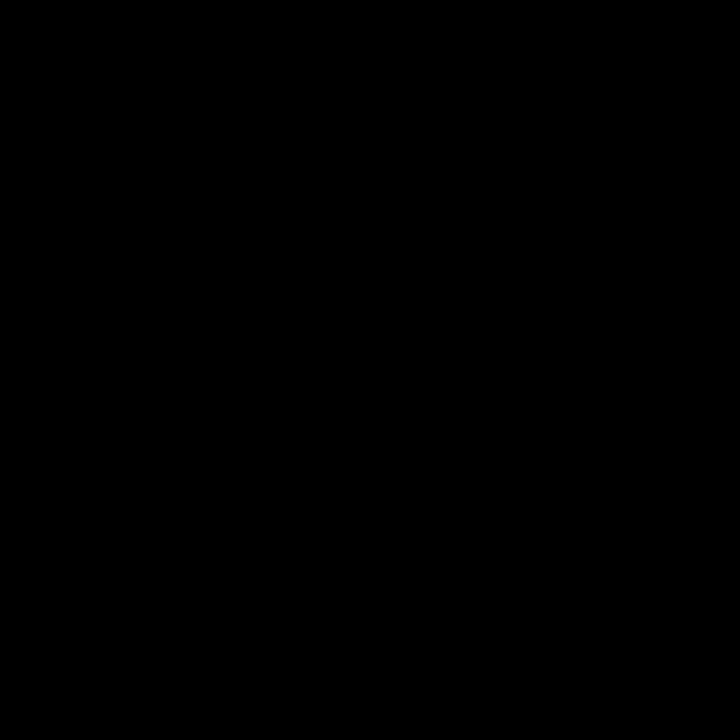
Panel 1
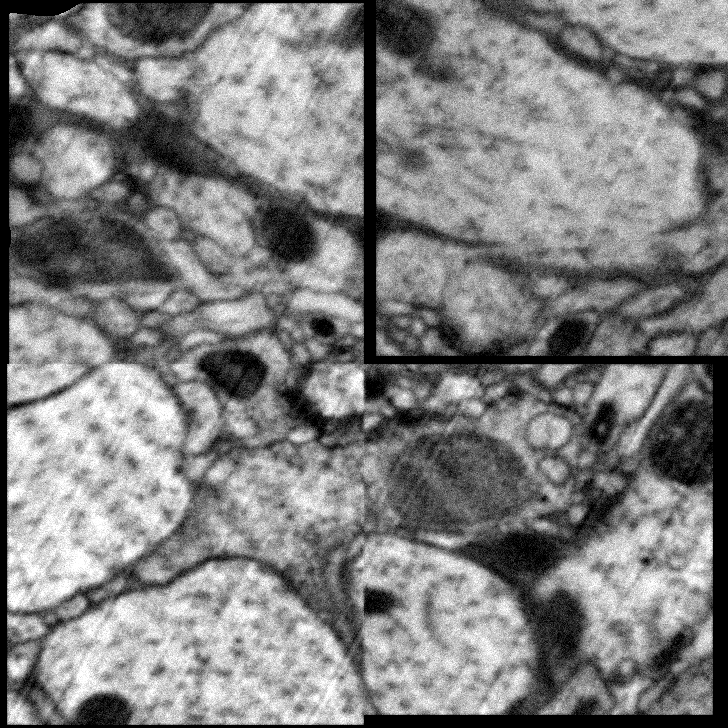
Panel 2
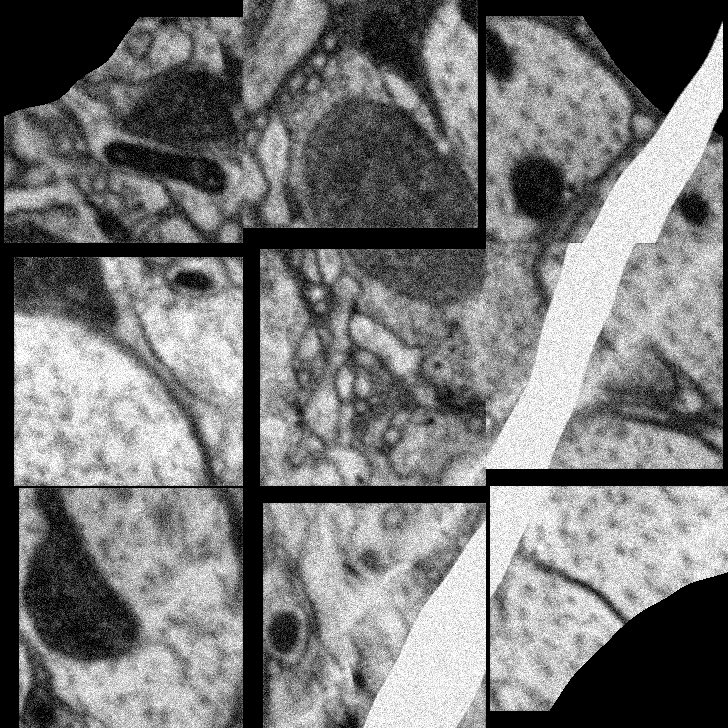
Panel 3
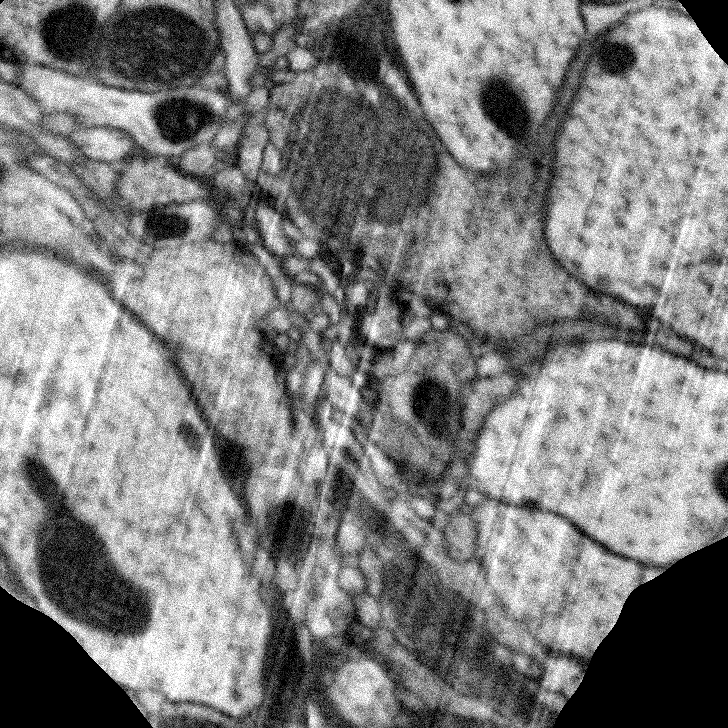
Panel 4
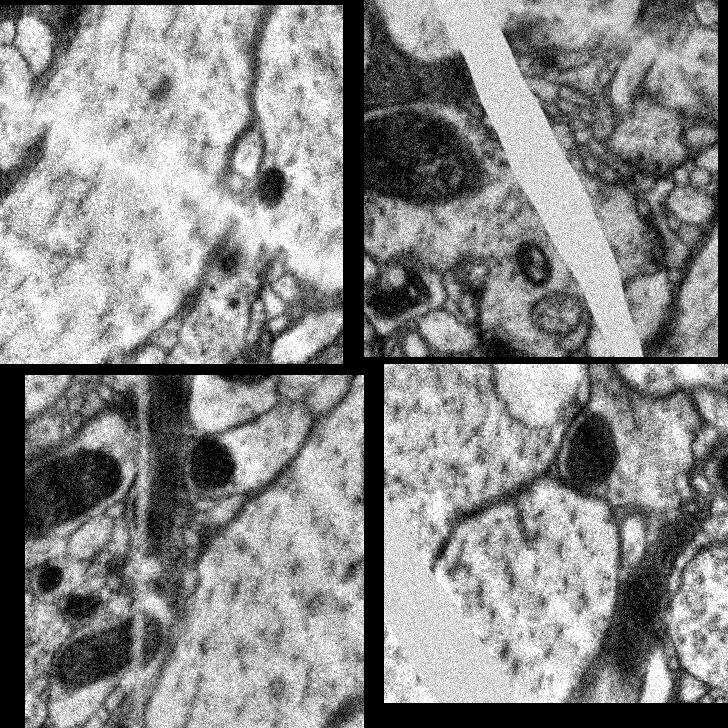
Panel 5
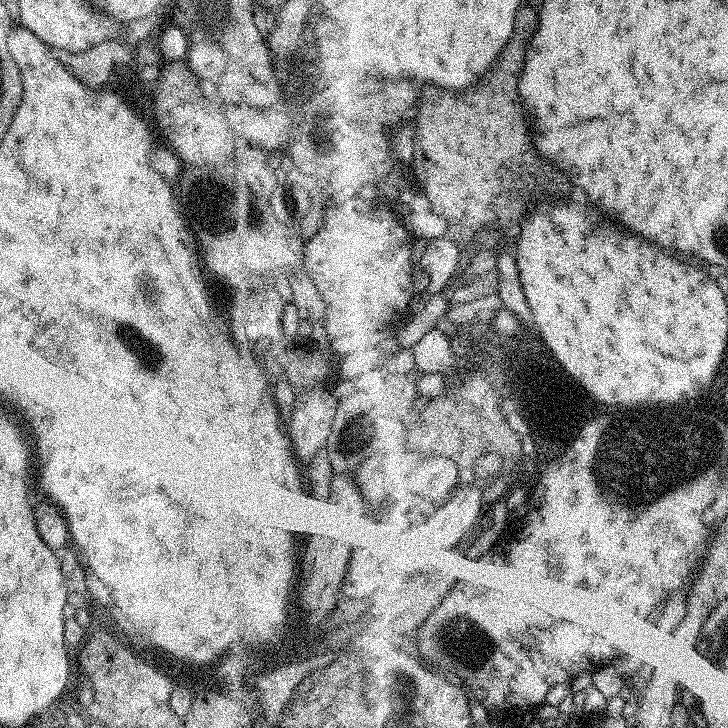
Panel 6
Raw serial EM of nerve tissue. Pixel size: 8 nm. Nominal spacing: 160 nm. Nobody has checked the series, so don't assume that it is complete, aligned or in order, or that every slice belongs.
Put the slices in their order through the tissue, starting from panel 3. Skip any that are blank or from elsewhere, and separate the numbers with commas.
3, 4, 2, 6, 5

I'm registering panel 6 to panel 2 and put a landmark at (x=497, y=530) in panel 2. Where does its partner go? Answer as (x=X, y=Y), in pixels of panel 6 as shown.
(x=541, y=410)

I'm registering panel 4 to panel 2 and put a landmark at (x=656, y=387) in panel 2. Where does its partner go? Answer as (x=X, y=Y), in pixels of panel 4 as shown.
(x=160, y=97)

